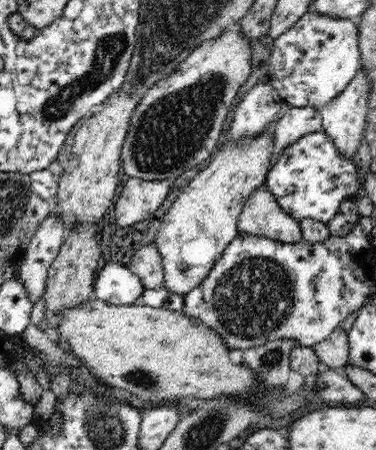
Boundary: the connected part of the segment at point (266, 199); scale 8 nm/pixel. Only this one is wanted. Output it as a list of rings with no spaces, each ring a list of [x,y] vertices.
[[[266,178],[243,204],[237,229],[238,236],[257,236],[282,243],[303,240],[299,221],[283,212],[272,190],[266,186]]]

